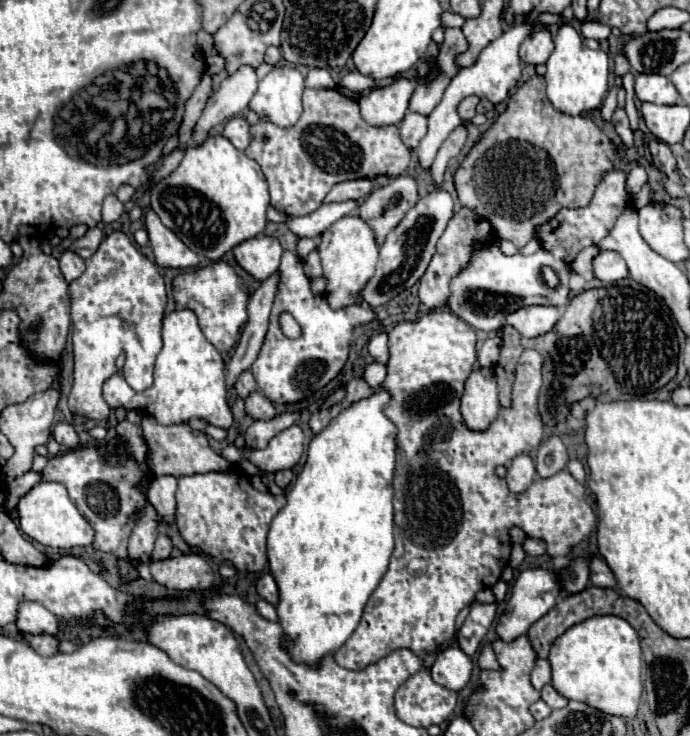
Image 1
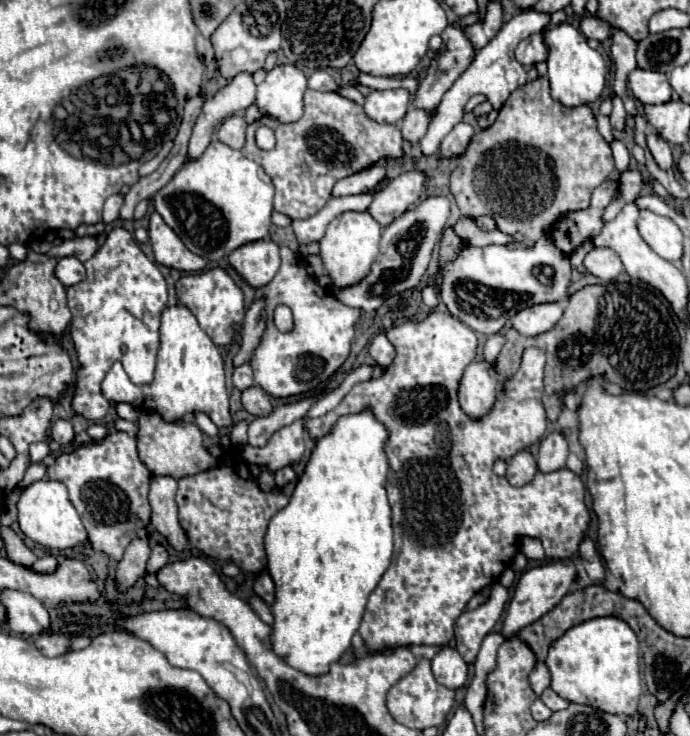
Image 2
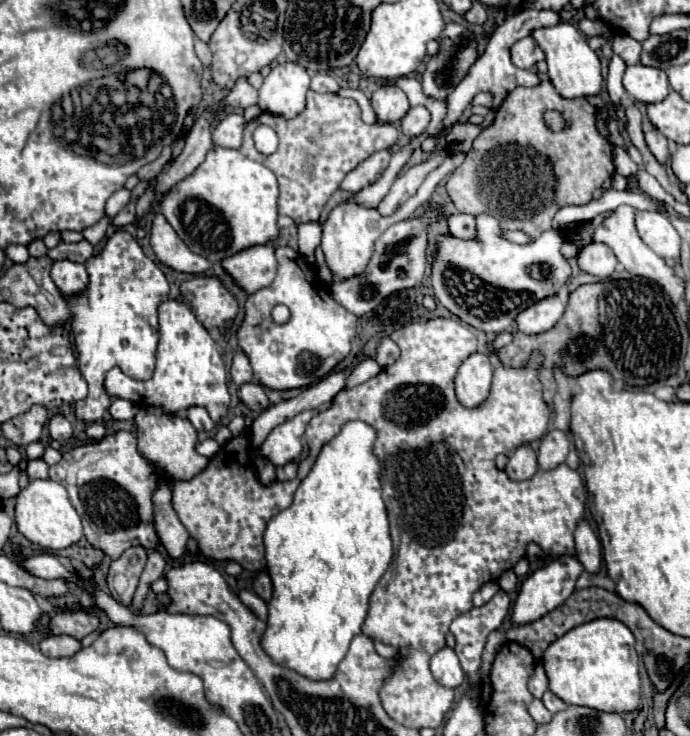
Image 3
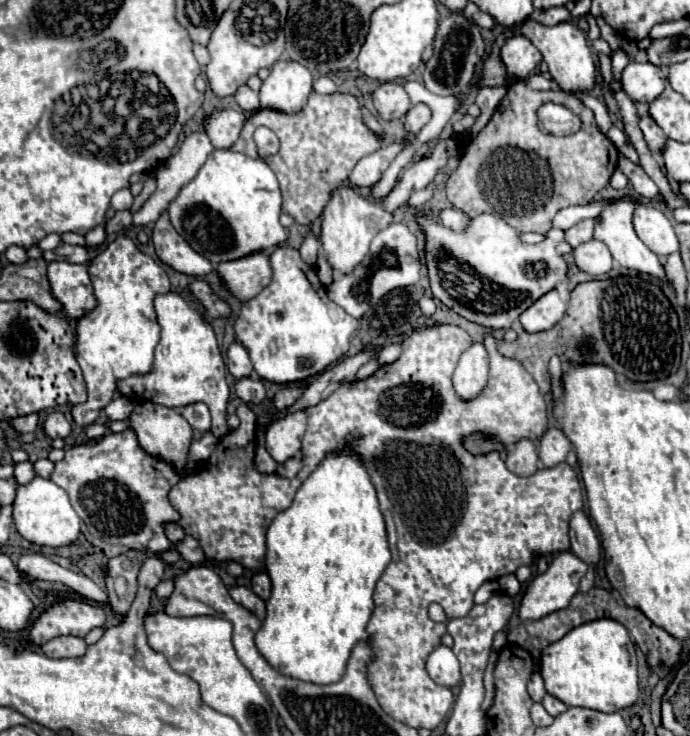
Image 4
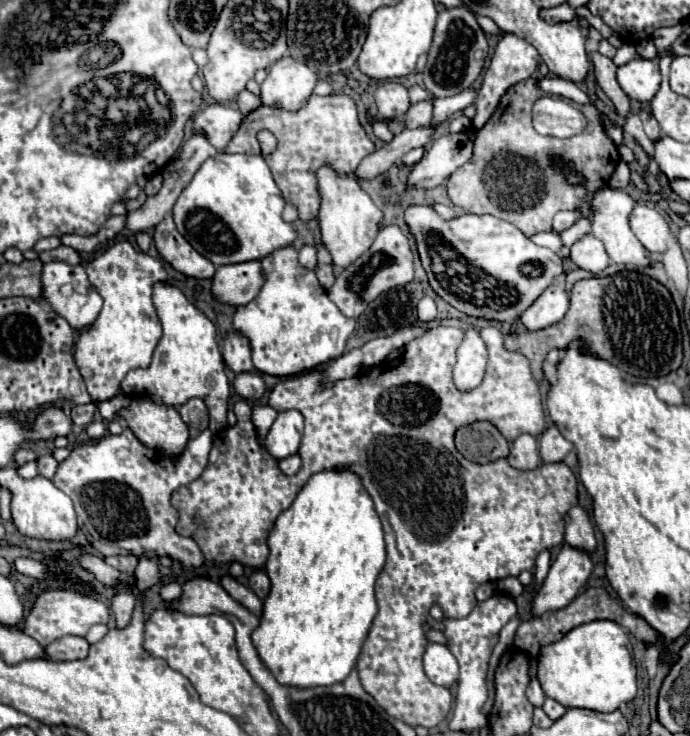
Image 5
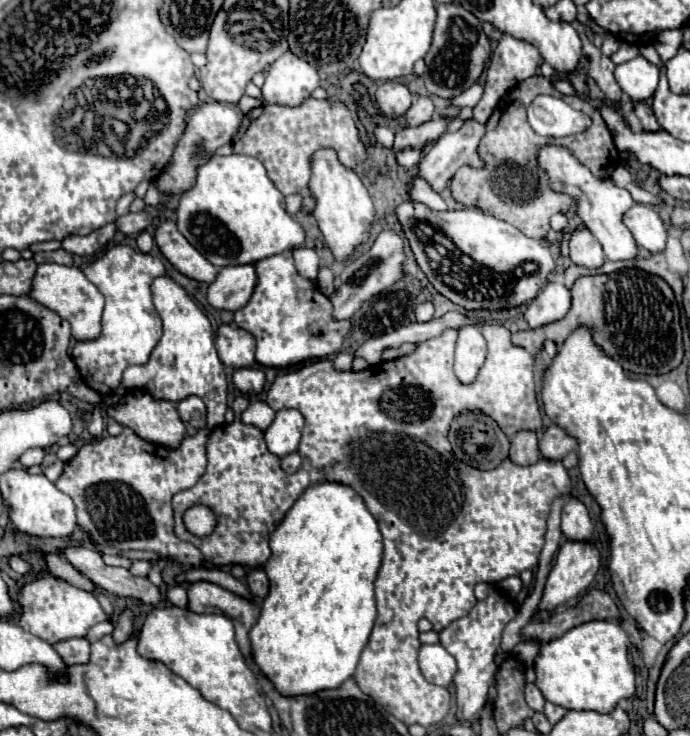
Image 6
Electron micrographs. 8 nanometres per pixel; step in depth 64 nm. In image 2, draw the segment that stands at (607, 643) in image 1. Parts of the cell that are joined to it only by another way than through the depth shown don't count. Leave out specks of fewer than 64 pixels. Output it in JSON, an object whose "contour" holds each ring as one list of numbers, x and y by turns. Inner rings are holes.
{"contour":[[614,616,592,618,560,636,546,658,552,676,550,688,564,700,594,706,608,714,632,716,640,700,638,638,632,628]]}

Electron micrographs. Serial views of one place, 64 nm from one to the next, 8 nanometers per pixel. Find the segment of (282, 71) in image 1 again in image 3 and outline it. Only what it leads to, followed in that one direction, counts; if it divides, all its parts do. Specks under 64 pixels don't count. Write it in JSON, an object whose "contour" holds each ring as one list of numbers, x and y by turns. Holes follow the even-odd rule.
{"contour":[[276,64,272,72,264,78,262,88,258,90,258,106,264,112,292,118,304,110,308,90,310,76,300,64]]}

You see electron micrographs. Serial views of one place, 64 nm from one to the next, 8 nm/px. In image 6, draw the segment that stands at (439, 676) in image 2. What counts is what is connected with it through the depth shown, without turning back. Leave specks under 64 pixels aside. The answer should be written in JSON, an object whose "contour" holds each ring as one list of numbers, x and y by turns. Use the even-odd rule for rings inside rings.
{"contour":[[422,644,418,664,424,678,436,686,448,686,456,674,456,660,440,644]]}

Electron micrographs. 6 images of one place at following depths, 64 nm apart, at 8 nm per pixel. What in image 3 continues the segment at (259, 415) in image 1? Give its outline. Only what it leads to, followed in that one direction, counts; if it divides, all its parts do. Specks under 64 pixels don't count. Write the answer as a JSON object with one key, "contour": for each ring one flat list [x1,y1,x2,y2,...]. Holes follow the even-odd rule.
{"contour":[[246,382,246,384,242,384,238,388,238,396,240,396,242,402,246,402,246,406,250,410,256,410,256,412,270,406,268,398,264,394,264,386,258,384,258,382]]}

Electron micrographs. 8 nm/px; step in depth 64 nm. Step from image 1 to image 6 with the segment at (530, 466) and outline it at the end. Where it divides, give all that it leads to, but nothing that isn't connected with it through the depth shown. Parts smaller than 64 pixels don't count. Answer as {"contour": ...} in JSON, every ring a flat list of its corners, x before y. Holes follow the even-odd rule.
{"contour":[[520,430,514,438,512,438,512,446,510,446,510,460,516,464,534,464,540,458,540,450,538,450,538,436,532,430]]}

